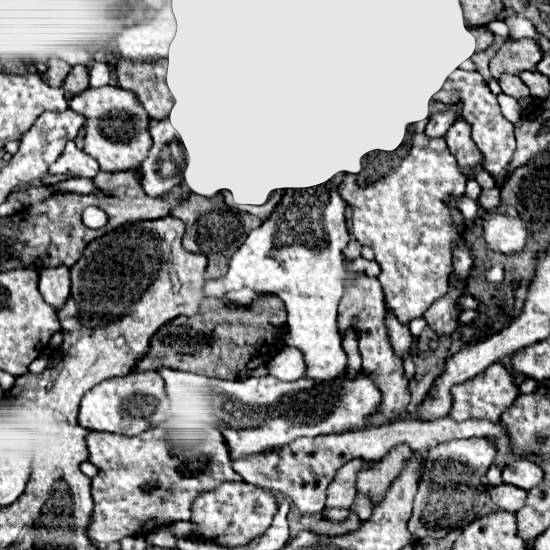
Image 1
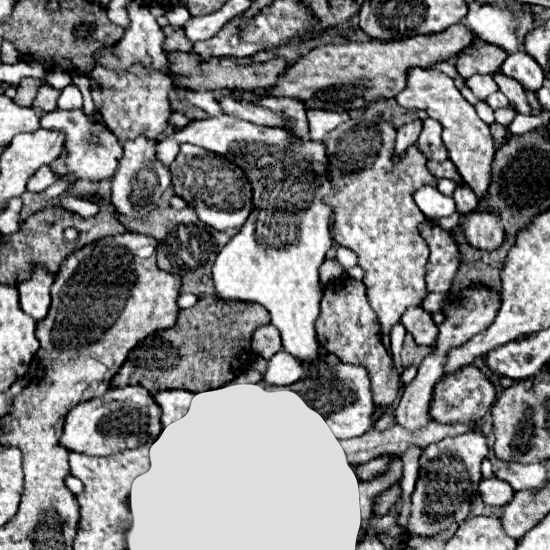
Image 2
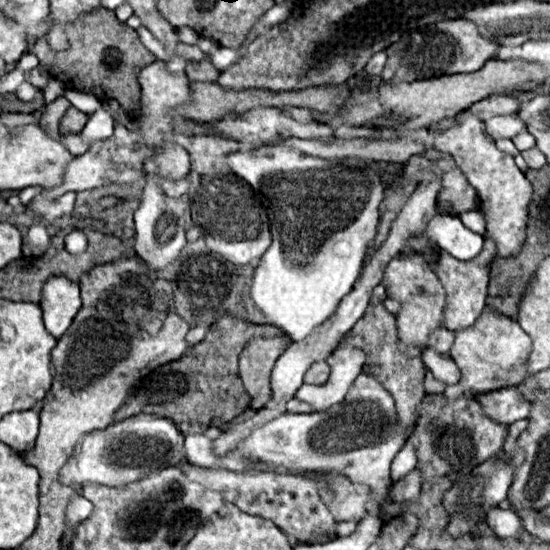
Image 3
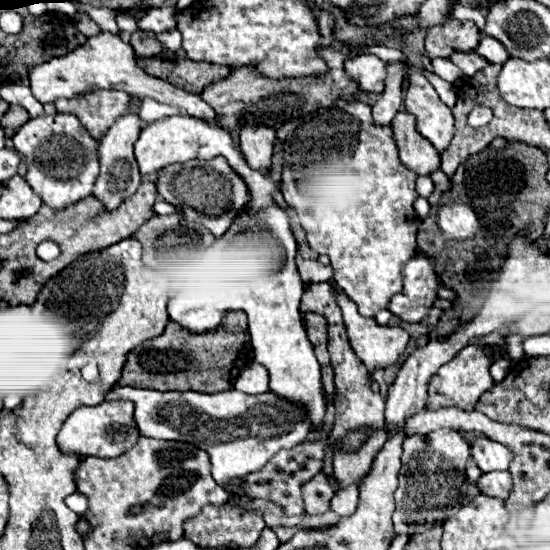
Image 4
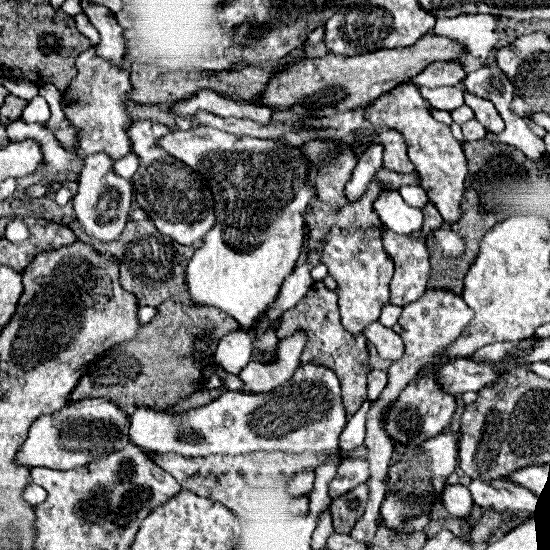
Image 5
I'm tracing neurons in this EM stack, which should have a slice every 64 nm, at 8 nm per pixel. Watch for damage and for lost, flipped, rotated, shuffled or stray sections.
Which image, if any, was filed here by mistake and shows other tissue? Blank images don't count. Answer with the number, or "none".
none

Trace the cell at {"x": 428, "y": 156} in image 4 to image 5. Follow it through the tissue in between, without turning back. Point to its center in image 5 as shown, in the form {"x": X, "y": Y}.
{"x": 395, "y": 157}

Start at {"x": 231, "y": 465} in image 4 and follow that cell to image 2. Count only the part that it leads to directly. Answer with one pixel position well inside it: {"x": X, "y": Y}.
{"x": 340, "y": 404}

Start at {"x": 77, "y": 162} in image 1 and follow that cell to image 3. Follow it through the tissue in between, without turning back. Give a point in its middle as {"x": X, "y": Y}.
{"x": 52, "y": 211}

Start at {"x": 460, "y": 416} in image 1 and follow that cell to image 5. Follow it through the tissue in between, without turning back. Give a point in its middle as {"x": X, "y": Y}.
{"x": 423, "y": 411}

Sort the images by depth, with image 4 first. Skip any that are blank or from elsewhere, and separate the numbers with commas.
4, 1, 2, 5, 3

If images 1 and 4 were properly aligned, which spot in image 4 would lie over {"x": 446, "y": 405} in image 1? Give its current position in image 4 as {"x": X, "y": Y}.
{"x": 416, "y": 398}

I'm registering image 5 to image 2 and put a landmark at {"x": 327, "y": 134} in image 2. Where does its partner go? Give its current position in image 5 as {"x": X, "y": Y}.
{"x": 295, "y": 146}

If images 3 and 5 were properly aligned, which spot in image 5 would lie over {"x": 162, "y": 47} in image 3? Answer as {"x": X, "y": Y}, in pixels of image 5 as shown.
{"x": 97, "y": 30}

